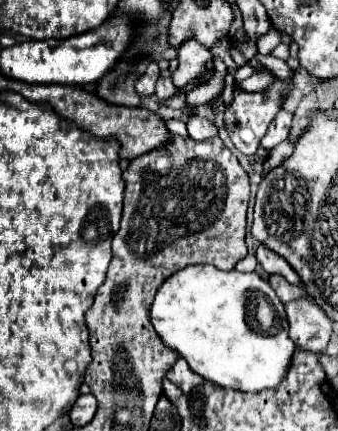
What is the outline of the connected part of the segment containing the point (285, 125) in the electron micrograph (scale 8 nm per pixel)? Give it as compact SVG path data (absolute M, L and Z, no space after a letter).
M281 109L281 111L275 115L275 119L271 121L271 125L269 125L265 137L261 139L261 147L267 149L267 151L271 151L271 149L277 147L281 141L285 141L285 139L289 137L289 131L291 131L291 119L293 119L293 115L287 113L285 109Z

